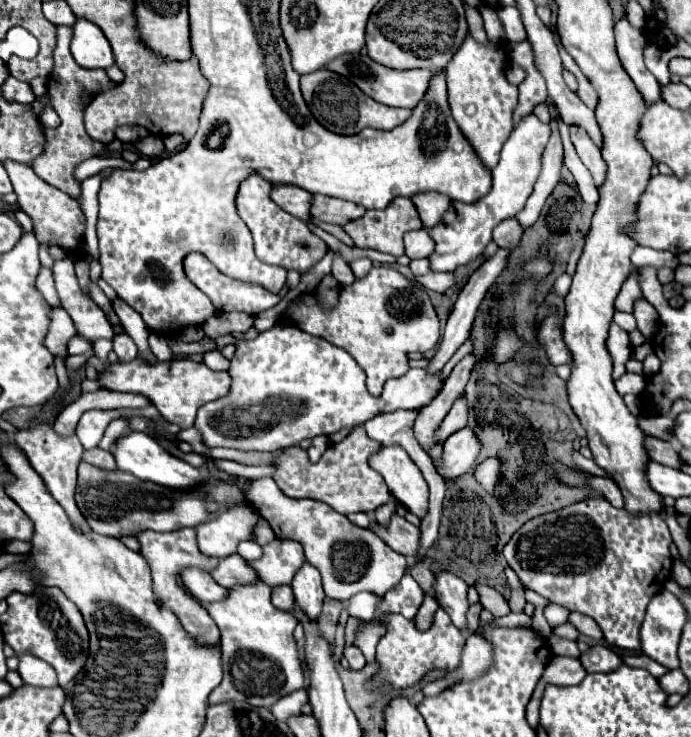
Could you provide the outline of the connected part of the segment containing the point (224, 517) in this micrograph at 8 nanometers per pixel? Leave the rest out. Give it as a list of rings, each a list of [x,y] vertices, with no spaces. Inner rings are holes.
[[[244,503],[242,507],[220,513],[212,521],[200,523],[196,527],[196,541],[200,553],[218,559],[236,553],[236,545],[252,537],[258,519],[260,515],[248,503]]]

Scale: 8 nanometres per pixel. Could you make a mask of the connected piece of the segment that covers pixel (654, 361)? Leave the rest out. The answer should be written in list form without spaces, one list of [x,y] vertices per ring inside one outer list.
[[[655,353],[648,355],[643,361],[643,374],[646,377],[651,377],[660,369],[661,362]]]

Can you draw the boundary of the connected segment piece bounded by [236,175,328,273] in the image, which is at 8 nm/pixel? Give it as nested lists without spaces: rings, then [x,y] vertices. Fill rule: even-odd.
[[[258,175],[244,179],[236,193],[236,211],[238,211],[240,219],[252,231],[256,255],[260,261],[304,273],[316,261],[320,261],[324,257],[328,247],[320,237],[310,233],[310,229],[304,221],[296,219],[294,215],[290,215],[284,209],[280,209],[278,205],[274,205],[270,199],[270,189],[272,189],[272,183],[266,179],[260,179]]]

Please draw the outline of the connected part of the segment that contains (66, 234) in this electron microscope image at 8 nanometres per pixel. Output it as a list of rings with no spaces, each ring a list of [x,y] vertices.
[[[4,161],[6,173],[12,181],[14,193],[18,195],[18,205],[26,215],[32,217],[34,229],[38,235],[38,241],[56,241],[60,247],[74,251],[76,255],[82,255],[82,243],[84,243],[84,229],[86,229],[86,219],[82,209],[78,207],[78,201],[66,195],[64,191],[48,185],[42,181],[30,165],[16,163],[16,161]]]

